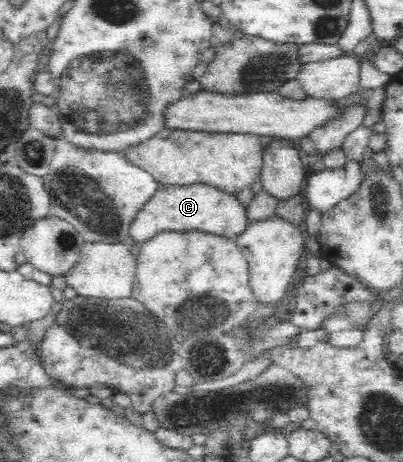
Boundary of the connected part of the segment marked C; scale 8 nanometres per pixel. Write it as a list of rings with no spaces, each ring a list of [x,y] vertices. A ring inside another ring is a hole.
[[[192,183],[187,185],[161,185],[135,217],[130,237],[135,243],[145,243],[162,232],[183,230],[207,231],[229,239],[240,235],[249,223],[247,208],[235,192],[219,189],[213,184]]]

